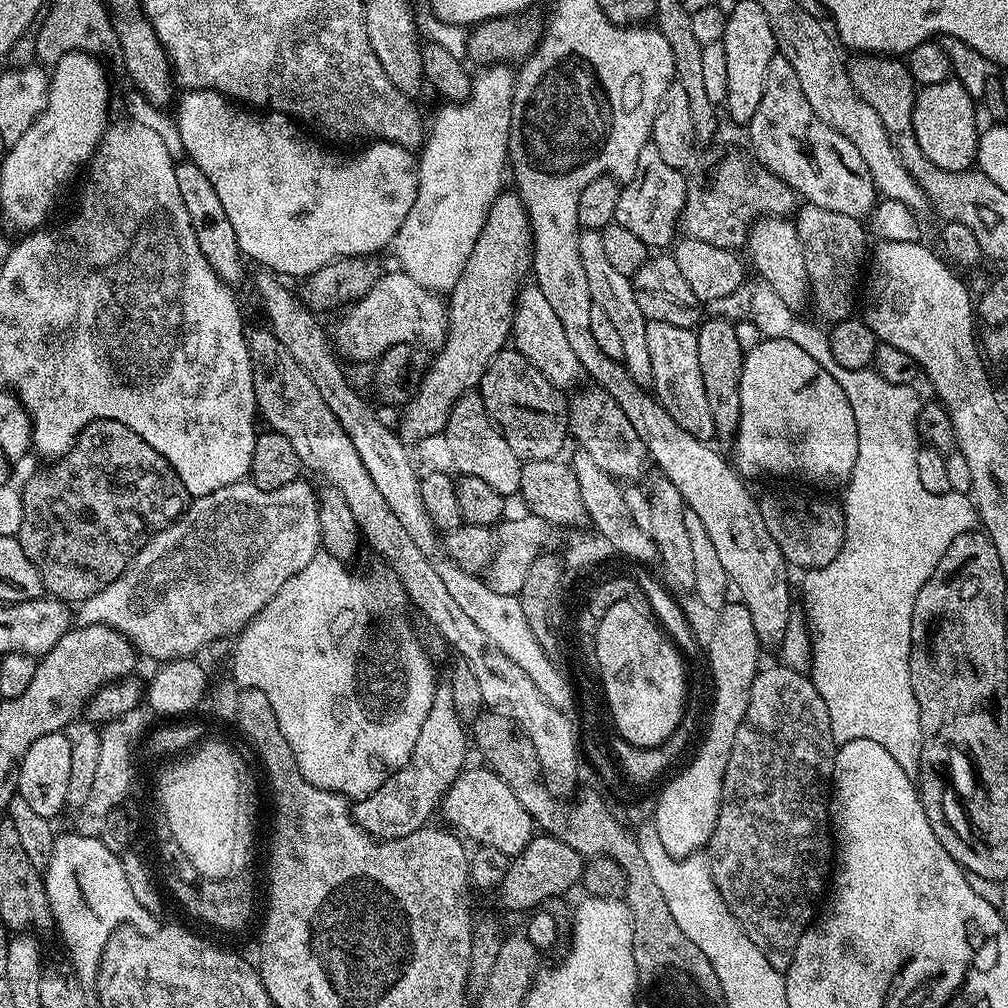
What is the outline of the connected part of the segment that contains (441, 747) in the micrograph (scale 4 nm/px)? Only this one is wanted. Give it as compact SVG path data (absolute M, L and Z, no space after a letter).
M447 682L437 683L434 702L430 702L430 711L426 714L426 722L422 722L422 730L414 742L408 763L403 764L397 772L387 775L374 794L352 804L356 825L375 840L406 838L406 834L414 834L414 830L425 827L431 821L428 819L432 811L441 807L449 786L464 771L468 746L470 736L465 721L460 720L458 710L454 710L450 686Z

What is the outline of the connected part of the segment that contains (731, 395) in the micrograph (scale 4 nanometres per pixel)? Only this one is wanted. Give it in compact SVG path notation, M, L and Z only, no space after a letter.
M709 317L695 329L698 342L698 366L702 370L702 386L706 389L706 402L710 405L710 418L714 418L715 439L721 445L731 445L736 439L742 414L740 383L746 350L738 342L736 325L722 318Z

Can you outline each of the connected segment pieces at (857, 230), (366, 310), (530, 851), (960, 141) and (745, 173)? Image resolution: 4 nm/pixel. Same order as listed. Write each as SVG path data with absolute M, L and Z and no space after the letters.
M805 203L803 207L795 213L794 223L798 230L802 254L806 258L811 307L813 309L816 307L821 321L835 322L849 319L853 315L852 307L856 304L856 283L859 280L861 283L866 253L870 248L865 225L860 220L850 218L850 214L822 210L822 206L809 203Z
M402 270L385 271L383 278L374 282L374 286L360 300L355 301L347 309L349 311L340 320L336 328L335 345L344 350L345 354L352 360L369 360L375 362L380 355L390 346L402 346L403 344L414 344L425 350L439 350L444 345L444 339L448 333L448 309L445 301L439 295L414 282L410 274Z
M549 834L533 838L520 855L511 857L506 878L498 886L500 904L512 912L524 912L543 900L552 900L563 892L581 883L584 874L585 857L572 849L558 837Z
M955 78L917 91L912 129L918 138L918 146L922 146L922 154L926 154L934 166L942 166L942 170L951 172L966 172L975 165L981 133L981 129L976 128L976 106L978 110L977 101L966 94L966 86L959 84Z
M751 151L728 152L701 180L688 180L680 228L689 240L740 250L747 245L748 234L757 222L770 216L787 217L797 207L796 203L798 197L792 187L766 170L764 163L757 160Z

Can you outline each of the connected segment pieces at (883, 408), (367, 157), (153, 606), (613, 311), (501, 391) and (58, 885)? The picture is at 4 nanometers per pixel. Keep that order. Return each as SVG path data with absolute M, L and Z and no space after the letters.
M756 282L751 285L750 314L754 326L766 340L785 340L799 346L842 386L850 410L854 410L854 426L858 426L858 458L854 462L851 480L847 481L848 493L842 499L844 513L844 545L830 562L821 568L810 568L803 573L804 581L798 586L798 596L804 599L803 619L812 639L812 663L810 679L822 694L826 710L830 710L830 730L837 746L854 742L854 738L870 738L890 753L890 758L916 778L920 775L922 754L922 726L918 718L918 698L910 686L910 622L914 614L914 598L918 590L926 586L926 578L934 574L942 554L950 550L950 542L963 532L973 531L978 524L976 505L969 493L950 491L946 494L930 494L918 479L918 425L922 397L913 385L894 386L886 382L872 368L846 370L834 362L830 354L828 333L819 323L803 320L795 308L786 306L770 285Z
M197 88L183 93L180 100L180 109L176 112L176 128L180 131L180 144L188 151L187 159L210 178L210 183L214 185L214 190L218 193L218 199L226 209L226 214L230 218L230 223L234 225L234 234L238 238L238 246L241 253L249 261L257 260L261 264L261 269L272 274L279 274L281 277L300 276L307 278L312 272L318 271L322 266L332 264L336 260L347 260L350 256L371 256L383 253L383 248L393 243L402 226L406 222L406 214L410 214L410 206L414 206L414 198L418 194L418 160L409 149L401 144L386 144L383 142L372 142L361 152L352 152L347 156L344 152L331 152L323 143L315 144L311 140L311 135L303 136L299 132L297 121L282 115L280 112L269 112L267 110L249 110L244 106L237 106L229 101L228 97L221 92L209 92L207 88Z
M297 478L286 486L278 486L278 490L262 490L251 482L222 486L222 490L214 490L214 494L195 497L177 520L167 524L161 532L156 533L151 540L147 540L119 578L110 582L110 586L106 586L106 590L98 590L98 594L94 594L79 605L78 620L81 625L105 624L118 630L132 643L133 648L141 657L149 656L150 659L156 660L155 662L192 658L200 654L196 652L202 651L207 644L212 644L215 640L222 639L223 636L230 635L229 637L231 637L243 629L250 620L259 616L268 607L269 602L276 597L278 590L282 590L282 586L286 582L290 582L290 578L294 578L294 574L298 574L298 570L302 570L302 566L306 566L306 562L310 562L310 558L314 558L321 548L320 523L314 507L314 492L308 489L304 478Z
M581 231L578 238L578 254L582 258L582 267L586 270L586 282L590 286L593 305L602 309L606 313L606 318L610 318L610 322L614 322L618 330L624 355L624 369L630 374L630 378L634 378L634 382L645 386L651 385L650 345L646 342L646 330L650 321L642 314L642 310L638 310L638 298L634 298L631 279L618 274L612 263L609 263L599 231Z
M499 352L482 378L478 395L520 461L555 460L561 455L564 443L569 443L570 404L565 393L553 386L521 352Z
M75 830L69 832L66 836L57 835L52 857L42 875L54 924L60 927L72 951L74 976L80 982L92 982L98 974L102 950L115 928L137 928L142 934L153 936L158 930L158 923L157 917L148 912L130 891L123 859L106 850L99 836L81 836Z

